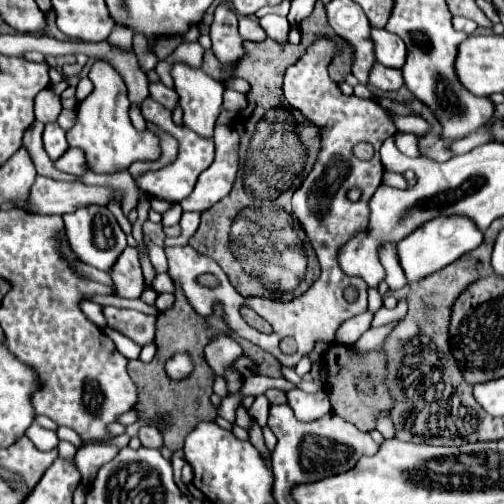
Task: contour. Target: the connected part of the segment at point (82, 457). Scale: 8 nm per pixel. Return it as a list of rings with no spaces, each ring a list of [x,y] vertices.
[[[82,445],[76,453],[76,465],[82,473],[82,485],[90,487],[96,479],[98,469],[110,459],[114,459],[116,453],[118,449],[110,445]]]

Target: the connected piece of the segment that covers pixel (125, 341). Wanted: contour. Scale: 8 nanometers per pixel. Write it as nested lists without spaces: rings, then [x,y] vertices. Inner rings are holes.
[[[104,327],[104,333],[116,343],[116,349],[124,355],[124,357],[128,357],[128,359],[138,359],[140,357],[140,345],[138,343],[132,343],[132,339],[128,339],[126,335],[120,335],[118,331],[112,331],[110,327]]]

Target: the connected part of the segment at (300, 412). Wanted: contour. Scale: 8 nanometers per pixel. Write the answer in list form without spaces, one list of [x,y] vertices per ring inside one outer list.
[[[294,389],[294,391],[288,391],[286,395],[288,395],[288,405],[294,409],[296,417],[302,421],[314,421],[332,411],[326,391],[304,393],[300,389]]]

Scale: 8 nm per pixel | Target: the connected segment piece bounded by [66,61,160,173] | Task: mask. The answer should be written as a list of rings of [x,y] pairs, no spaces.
[[[96,61],[88,77],[94,83],[94,91],[78,103],[78,121],[66,133],[70,147],[84,149],[88,165],[94,173],[112,173],[122,167],[130,167],[130,163],[138,159],[156,159],[160,155],[158,137],[150,131],[136,131],[132,127],[128,117],[130,101],[120,73],[110,63]]]

